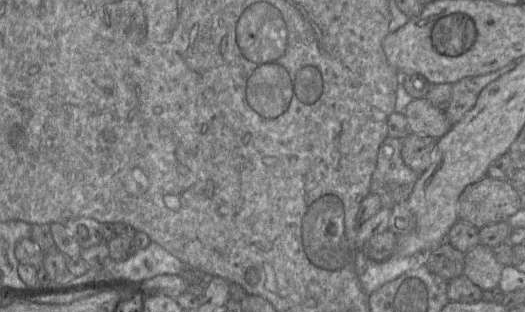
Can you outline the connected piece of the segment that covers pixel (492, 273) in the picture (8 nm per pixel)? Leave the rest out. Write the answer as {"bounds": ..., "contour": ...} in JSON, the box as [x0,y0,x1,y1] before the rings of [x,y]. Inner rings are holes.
{"bounds":[463,244,502,291],"contour":[[[478,244],[465,253],[463,274],[483,291],[499,285],[502,269],[488,246]]]}

